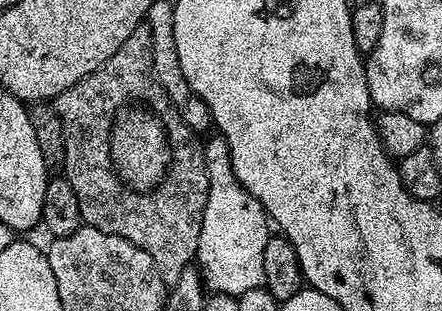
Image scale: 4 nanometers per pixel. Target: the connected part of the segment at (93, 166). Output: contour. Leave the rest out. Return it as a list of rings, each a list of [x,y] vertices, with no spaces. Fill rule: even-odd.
[[[147,28],[136,29],[132,37],[122,43],[120,52],[114,54],[104,66],[86,74],[78,83],[74,83],[74,87],[59,93],[54,98],[54,108],[62,119],[66,139],[66,176],[72,185],[80,187],[76,194],[81,222],[142,247],[142,251],[150,255],[165,286],[171,287],[178,283],[182,271],[196,261],[204,214],[201,203],[208,198],[208,172],[204,150],[198,147],[197,134],[182,120],[168,121],[168,129],[172,129],[172,141],[176,141],[176,157],[180,157],[180,161],[176,161],[176,169],[172,169],[172,177],[147,190],[143,198],[123,193],[115,178],[108,173],[105,142],[110,131],[110,119],[117,106],[128,100],[128,97],[144,97],[144,93],[148,93],[148,85],[153,78],[136,73],[132,66],[132,49],[147,50],[149,45]]]

